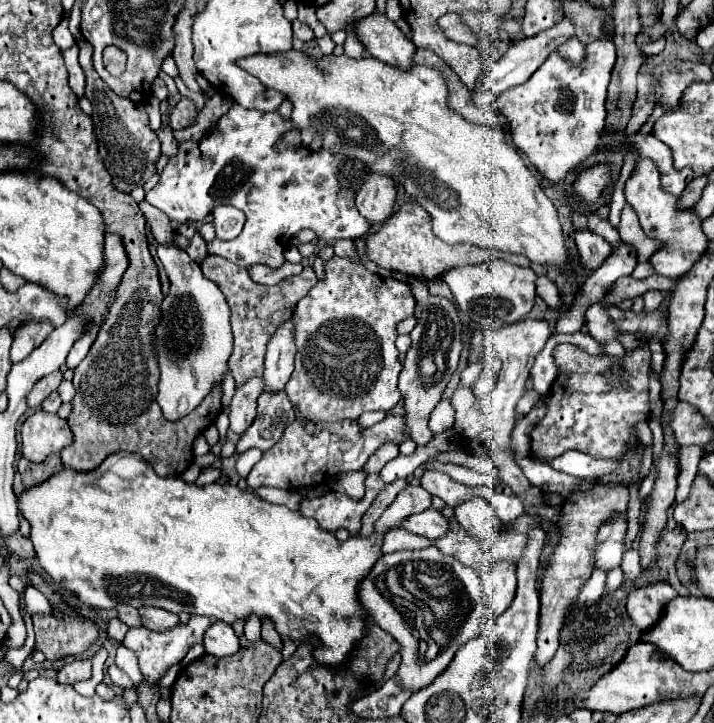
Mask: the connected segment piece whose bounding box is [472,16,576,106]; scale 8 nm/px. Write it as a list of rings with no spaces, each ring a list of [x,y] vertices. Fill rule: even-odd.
[[[564,16],[562,22],[554,24],[552,28],[548,28],[548,30],[544,30],[544,32],[532,36],[532,38],[524,38],[524,40],[512,44],[512,46],[508,48],[508,52],[506,52],[494,66],[490,66],[490,70],[484,74],[484,80],[482,80],[480,90],[474,90],[474,92],[472,92],[472,102],[474,102],[476,106],[488,106],[488,104],[492,104],[492,102],[496,100],[496,96],[500,96],[504,90],[524,84],[524,82],[536,72],[536,68],[540,68],[540,64],[542,64],[558,46],[566,44],[566,42],[572,40],[574,36],[576,36],[576,26],[574,26],[574,22],[572,22],[570,18]]]

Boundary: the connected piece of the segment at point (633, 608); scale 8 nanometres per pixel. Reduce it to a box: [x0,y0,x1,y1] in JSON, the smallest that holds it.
[626,582,678,628]

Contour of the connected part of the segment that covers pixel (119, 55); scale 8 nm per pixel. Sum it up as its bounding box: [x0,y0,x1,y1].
[103,46,126,76]

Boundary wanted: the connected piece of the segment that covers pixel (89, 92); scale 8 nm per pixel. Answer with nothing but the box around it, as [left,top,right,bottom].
[76,38,160,192]

